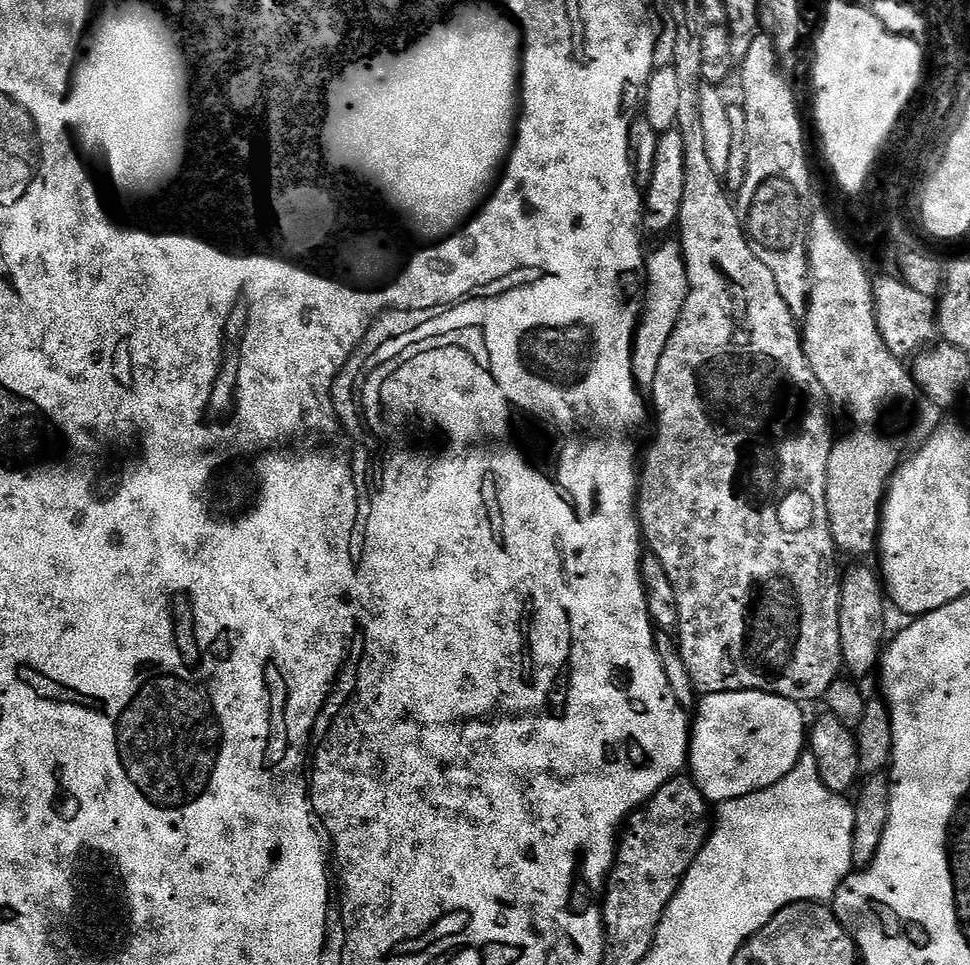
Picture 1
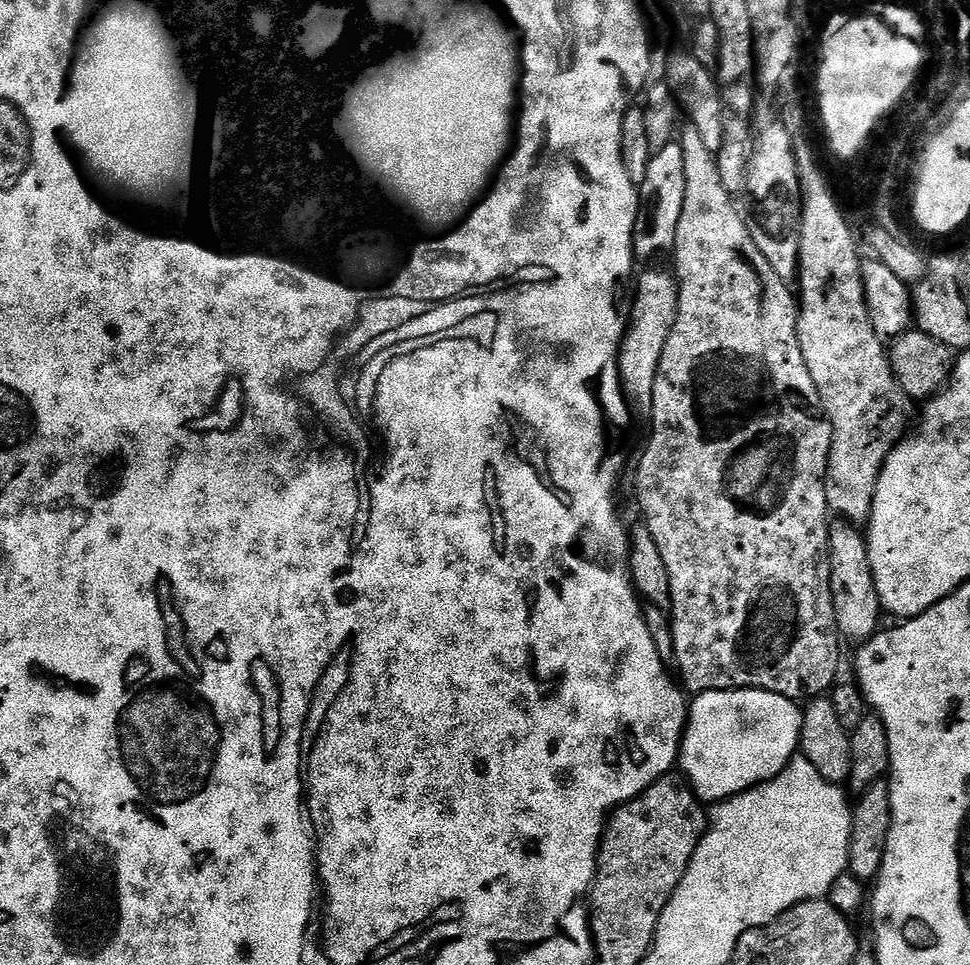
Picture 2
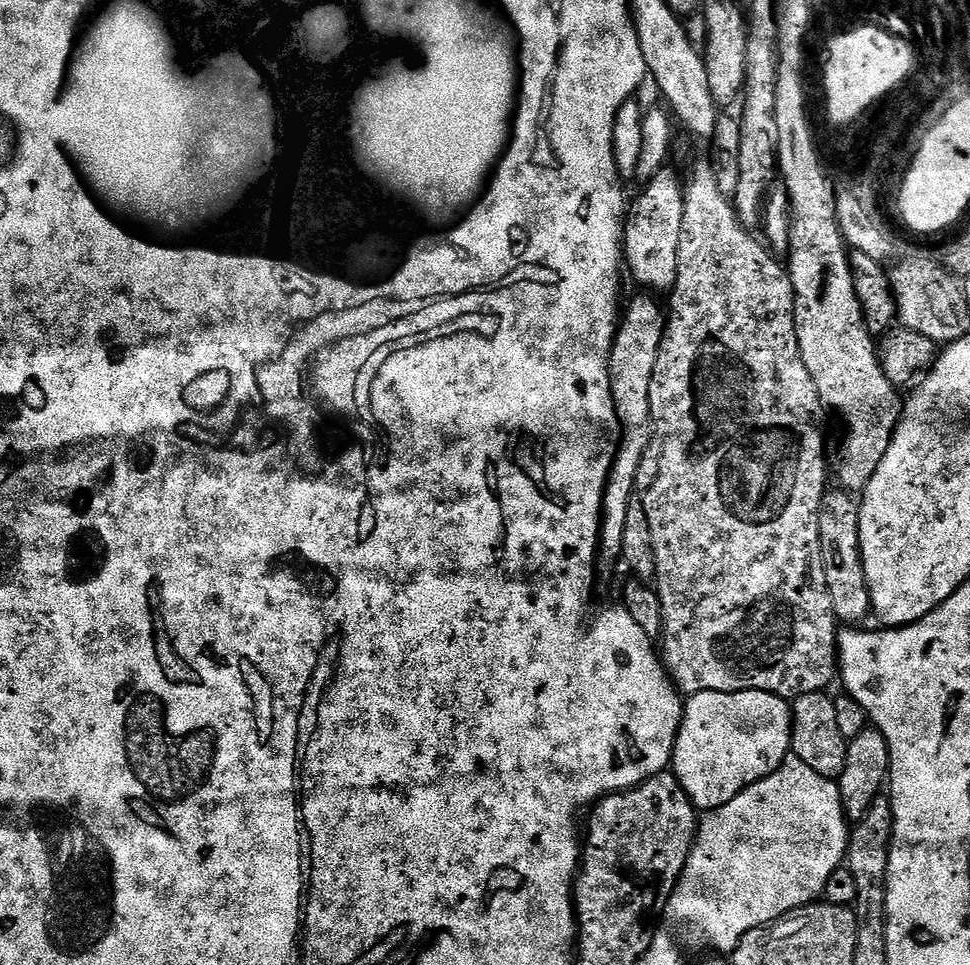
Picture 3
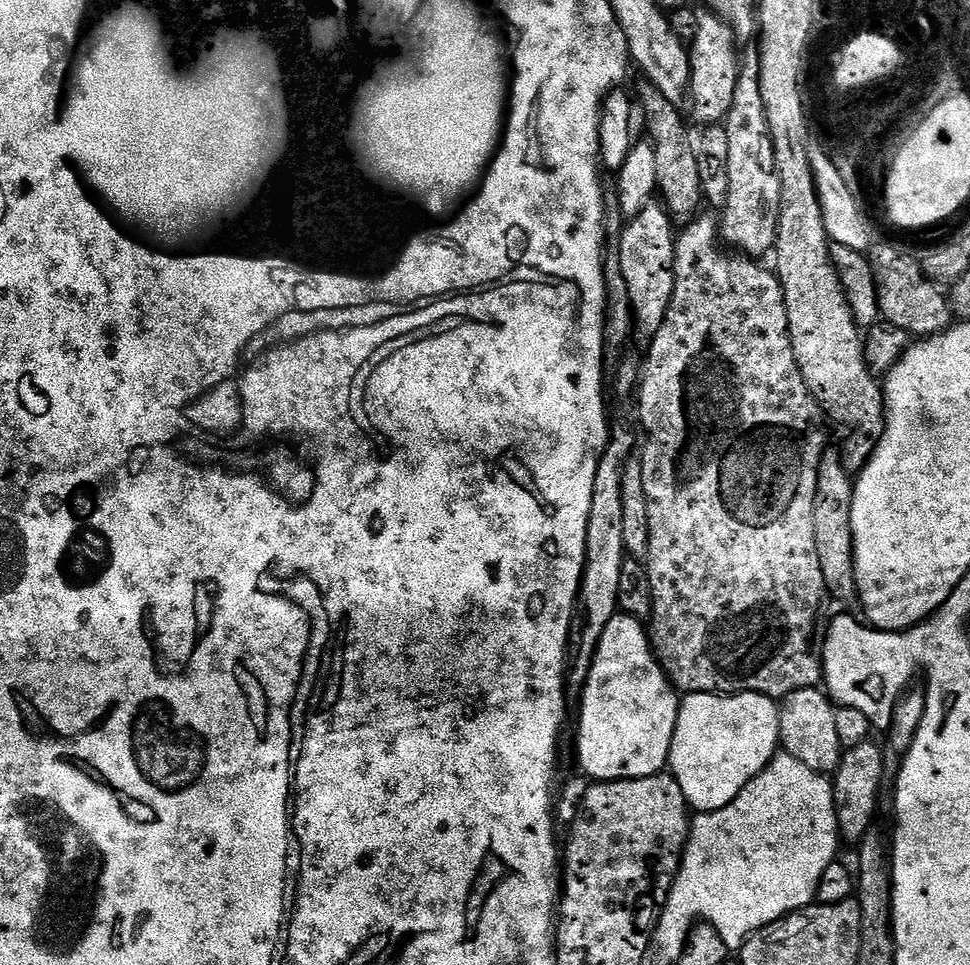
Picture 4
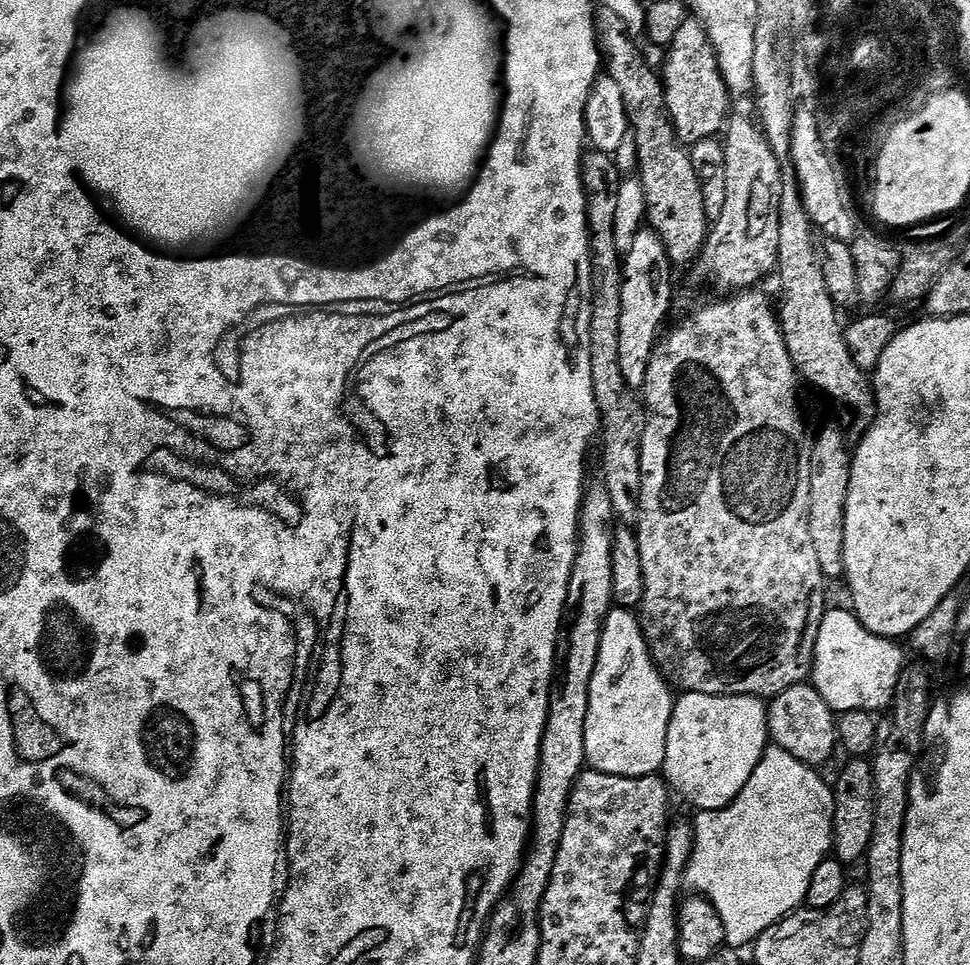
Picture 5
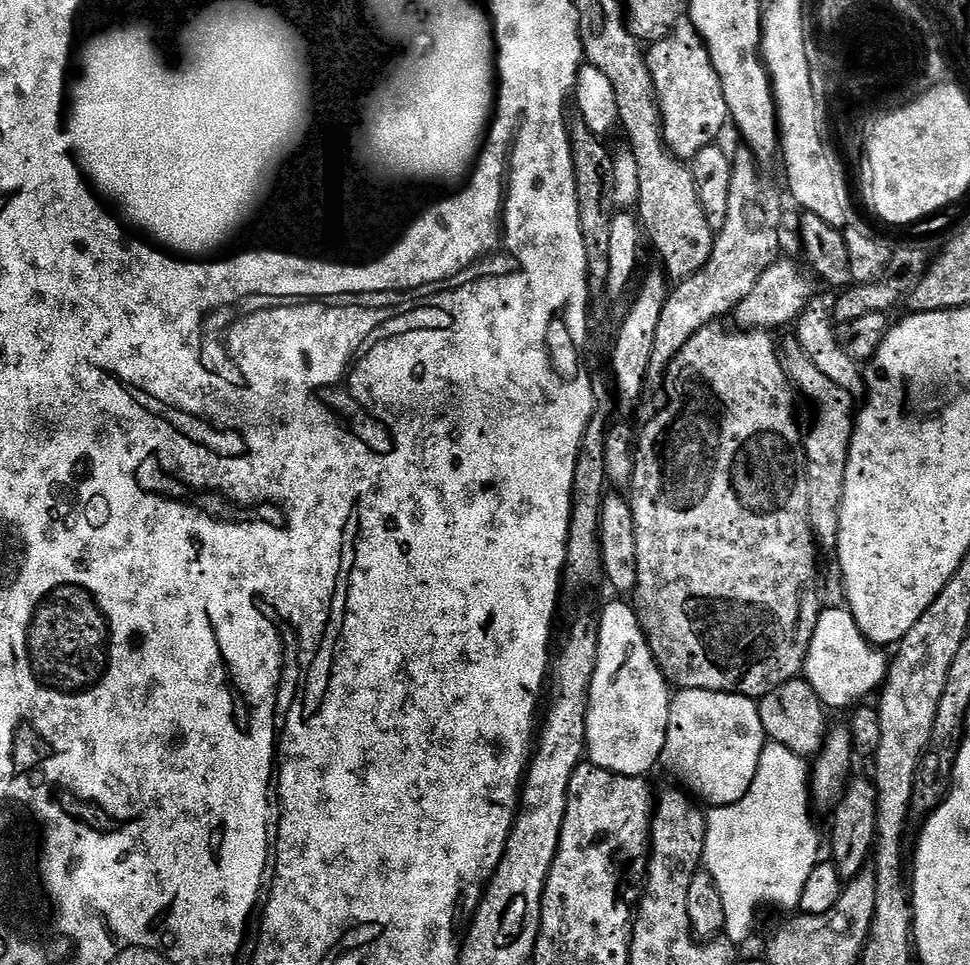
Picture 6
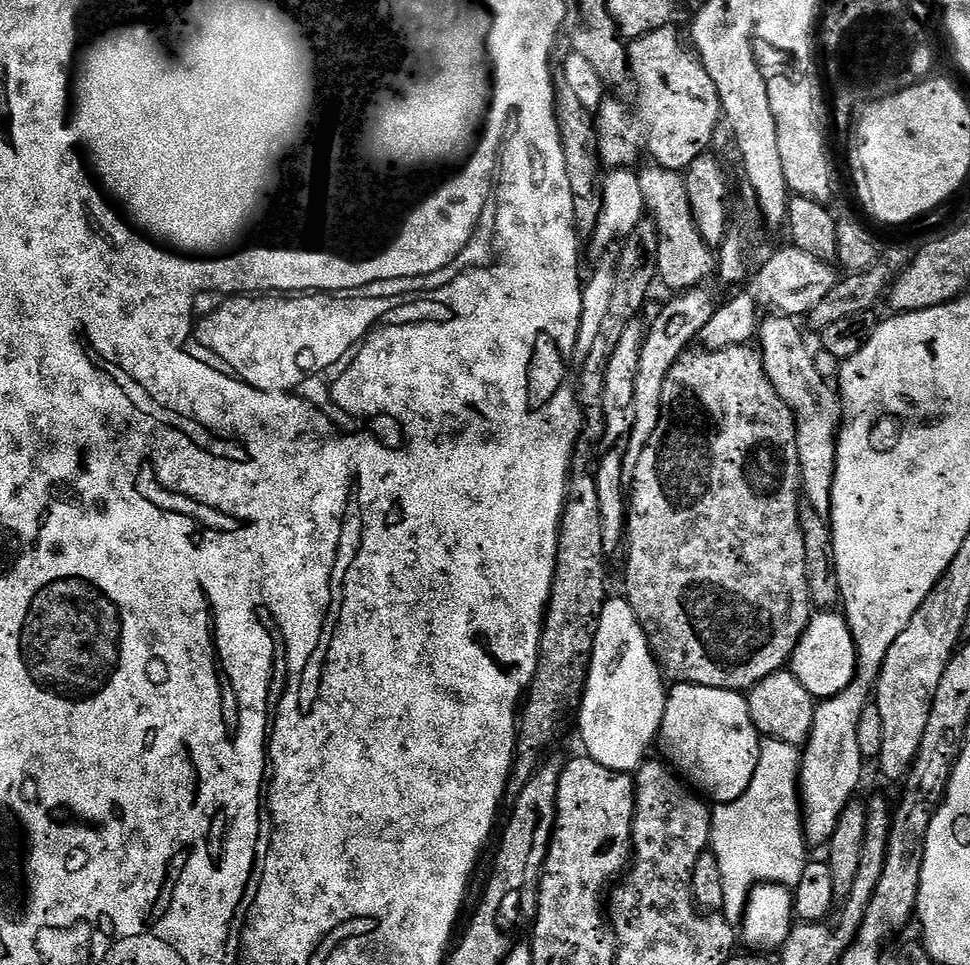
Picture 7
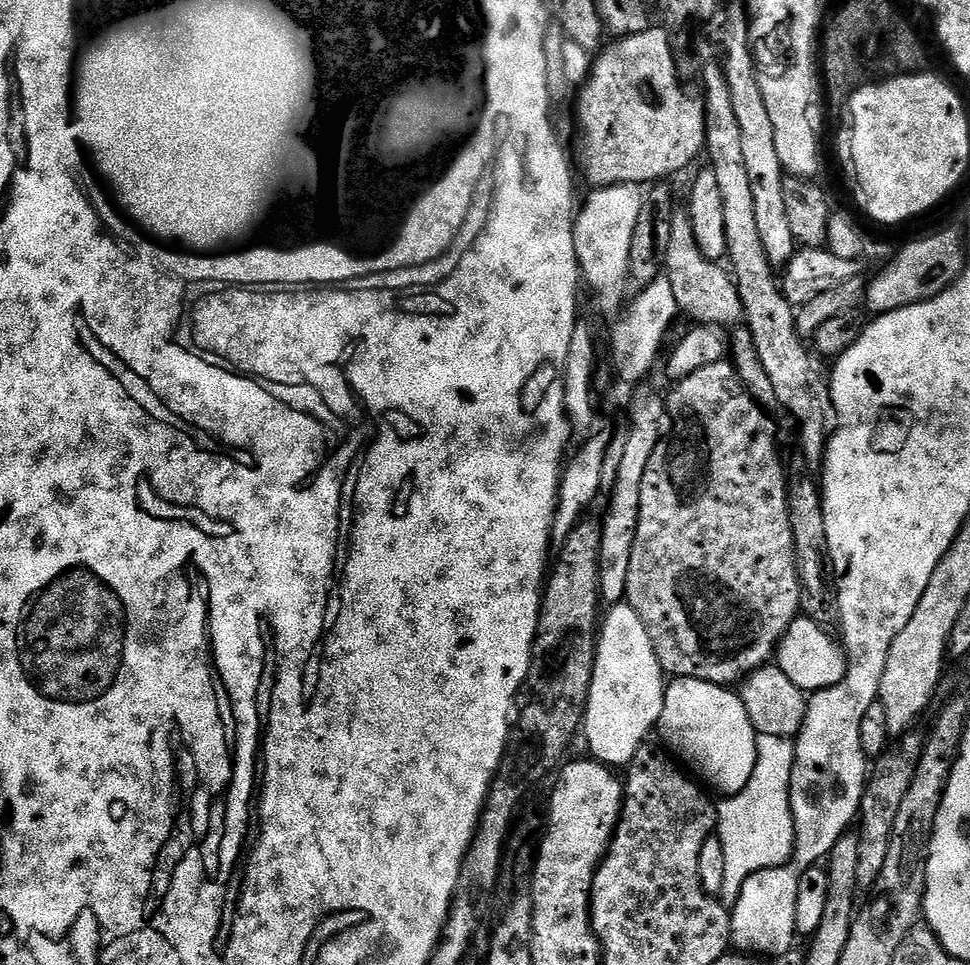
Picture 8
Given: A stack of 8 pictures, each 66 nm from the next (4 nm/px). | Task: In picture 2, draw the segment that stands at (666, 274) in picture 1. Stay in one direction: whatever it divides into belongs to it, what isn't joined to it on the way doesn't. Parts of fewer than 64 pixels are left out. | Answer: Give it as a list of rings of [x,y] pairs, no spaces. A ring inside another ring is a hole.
[[[648,270],[638,282],[638,292],[633,295],[628,328],[620,344],[617,356],[617,372],[620,375],[621,388],[625,397],[631,402],[650,404],[653,400],[654,378],[657,377],[658,362],[666,339],[670,336],[674,322],[677,320],[677,294],[679,285],[668,271]]]

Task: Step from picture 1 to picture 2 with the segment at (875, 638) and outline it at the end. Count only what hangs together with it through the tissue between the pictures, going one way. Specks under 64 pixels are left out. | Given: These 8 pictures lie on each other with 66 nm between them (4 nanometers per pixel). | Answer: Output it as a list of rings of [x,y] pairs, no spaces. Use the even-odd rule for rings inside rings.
[[[836,520],[828,529],[828,561],[830,562],[831,598],[834,602],[835,626],[840,636],[861,644],[869,640],[879,629],[878,602],[875,598],[873,576],[870,570],[867,541],[865,537],[847,521]]]

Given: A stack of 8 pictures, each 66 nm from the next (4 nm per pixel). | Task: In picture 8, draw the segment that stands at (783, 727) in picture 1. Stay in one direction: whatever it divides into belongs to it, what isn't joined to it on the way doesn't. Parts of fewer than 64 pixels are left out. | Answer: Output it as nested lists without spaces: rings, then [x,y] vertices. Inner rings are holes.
[[[694,678],[673,679],[664,690],[658,736],[659,732],[661,738],[664,739],[665,745],[663,744],[663,747],[685,769],[691,770],[693,768],[697,772],[695,775],[713,793],[721,792],[719,795],[727,798],[746,790],[746,782],[750,782],[750,774],[754,774],[754,766],[756,765],[756,738],[758,733],[755,726],[750,722],[750,714],[746,714],[746,706],[731,687],[711,684],[705,680],[695,680]]]

